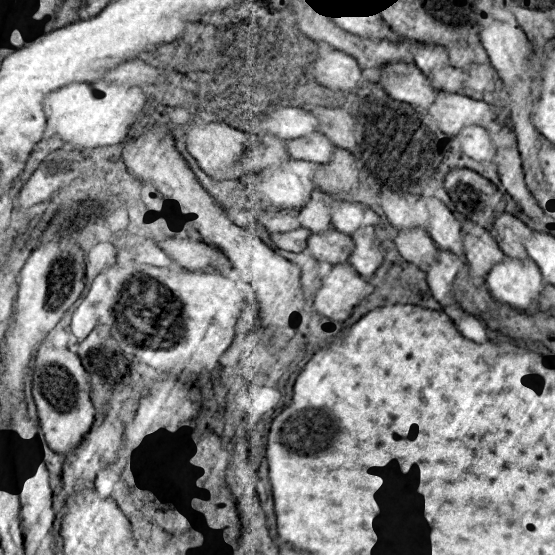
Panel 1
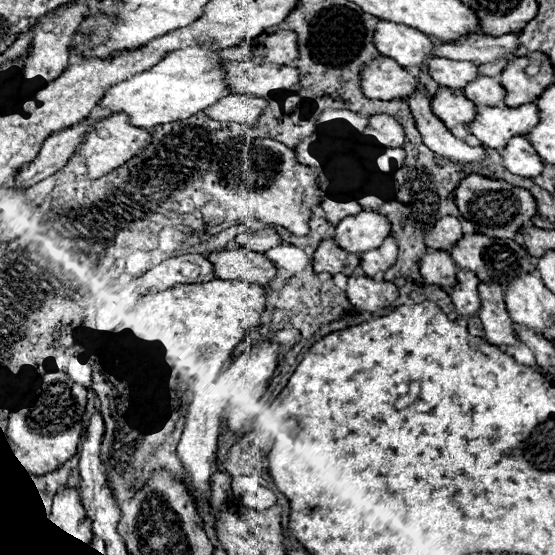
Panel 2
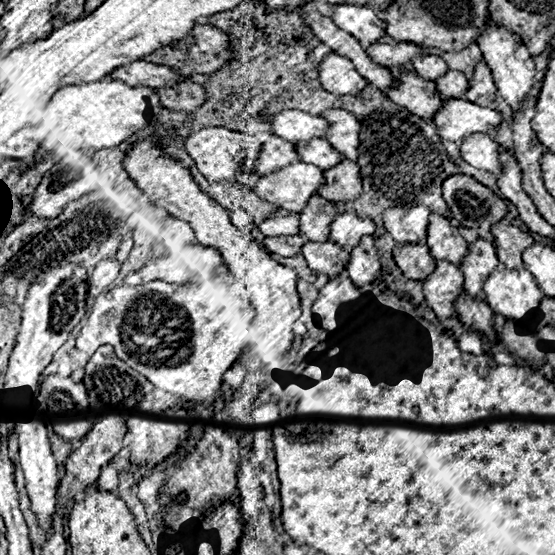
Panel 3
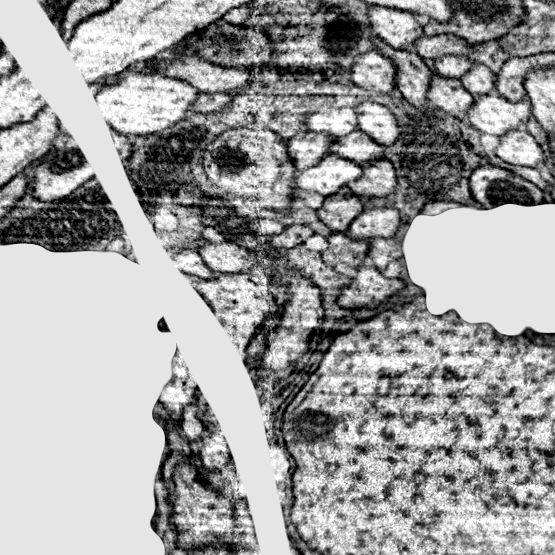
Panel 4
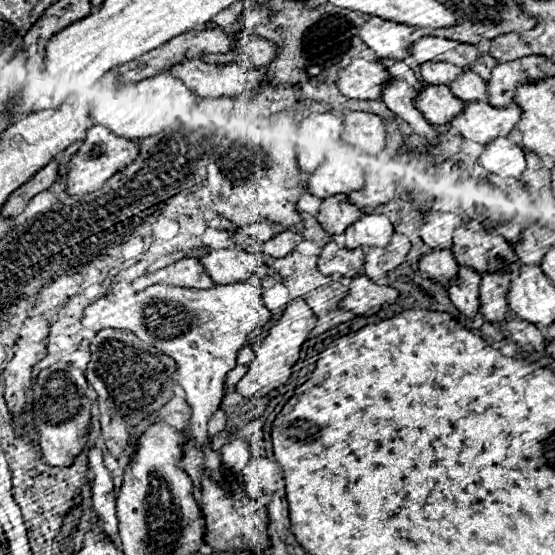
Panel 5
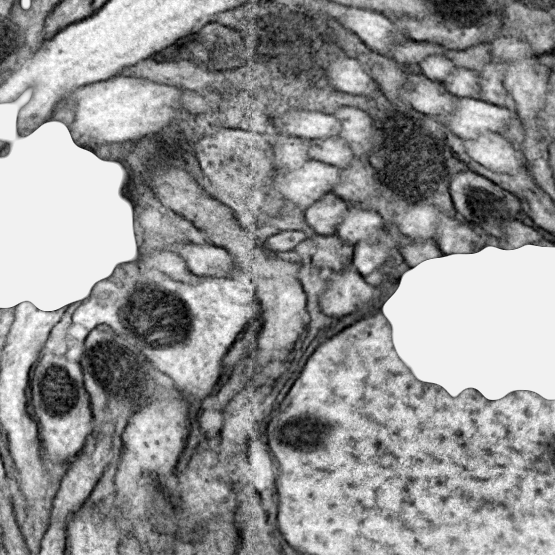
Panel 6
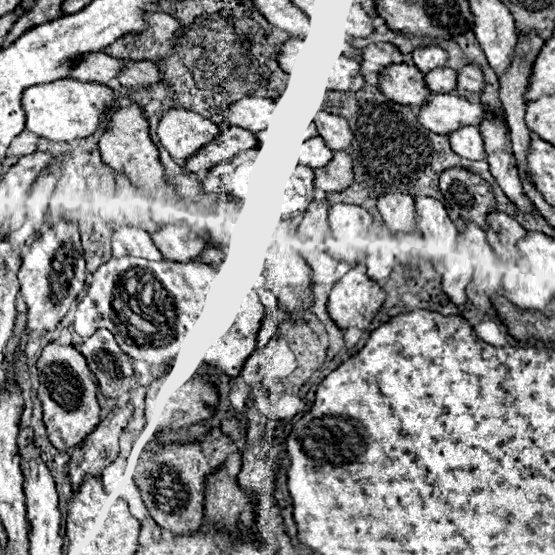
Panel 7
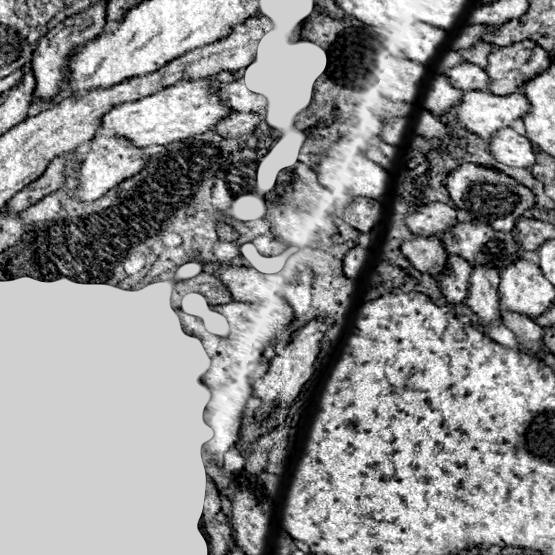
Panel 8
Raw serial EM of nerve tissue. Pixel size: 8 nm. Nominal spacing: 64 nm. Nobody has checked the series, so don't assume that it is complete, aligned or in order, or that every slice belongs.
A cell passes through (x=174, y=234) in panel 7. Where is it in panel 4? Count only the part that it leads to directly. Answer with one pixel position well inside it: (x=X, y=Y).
(x=229, y=257)

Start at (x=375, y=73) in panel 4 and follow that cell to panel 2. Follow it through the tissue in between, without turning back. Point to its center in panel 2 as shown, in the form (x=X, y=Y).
(x=384, y=80)

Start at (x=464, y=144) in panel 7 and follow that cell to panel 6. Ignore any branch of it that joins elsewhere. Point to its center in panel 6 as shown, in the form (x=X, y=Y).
(x=496, y=152)

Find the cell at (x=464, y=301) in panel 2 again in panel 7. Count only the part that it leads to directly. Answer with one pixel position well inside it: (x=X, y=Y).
(x=458, y=274)

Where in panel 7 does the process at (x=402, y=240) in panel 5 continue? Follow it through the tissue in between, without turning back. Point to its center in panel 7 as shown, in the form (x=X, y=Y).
(x=380, y=263)

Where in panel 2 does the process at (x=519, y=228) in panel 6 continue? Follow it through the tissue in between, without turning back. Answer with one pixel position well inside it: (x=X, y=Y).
(x=539, y=242)

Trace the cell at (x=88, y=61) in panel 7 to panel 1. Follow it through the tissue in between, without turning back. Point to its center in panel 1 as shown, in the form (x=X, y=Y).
(x=136, y=74)

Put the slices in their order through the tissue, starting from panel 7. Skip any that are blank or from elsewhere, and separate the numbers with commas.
7, 1, 3, 6, 4, 5, 8, 2

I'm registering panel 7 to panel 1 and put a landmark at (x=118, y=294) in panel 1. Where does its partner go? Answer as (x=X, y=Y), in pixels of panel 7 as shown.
(x=117, y=291)

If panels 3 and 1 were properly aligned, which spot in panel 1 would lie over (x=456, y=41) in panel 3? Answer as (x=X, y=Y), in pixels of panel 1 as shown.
(x=460, y=39)

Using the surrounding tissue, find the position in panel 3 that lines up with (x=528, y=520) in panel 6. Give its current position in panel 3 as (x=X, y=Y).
(x=524, y=502)

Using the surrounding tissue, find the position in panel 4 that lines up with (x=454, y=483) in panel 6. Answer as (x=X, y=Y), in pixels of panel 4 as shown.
(x=468, y=477)

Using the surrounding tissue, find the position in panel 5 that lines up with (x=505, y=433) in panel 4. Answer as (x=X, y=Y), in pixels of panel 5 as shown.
(x=492, y=442)

